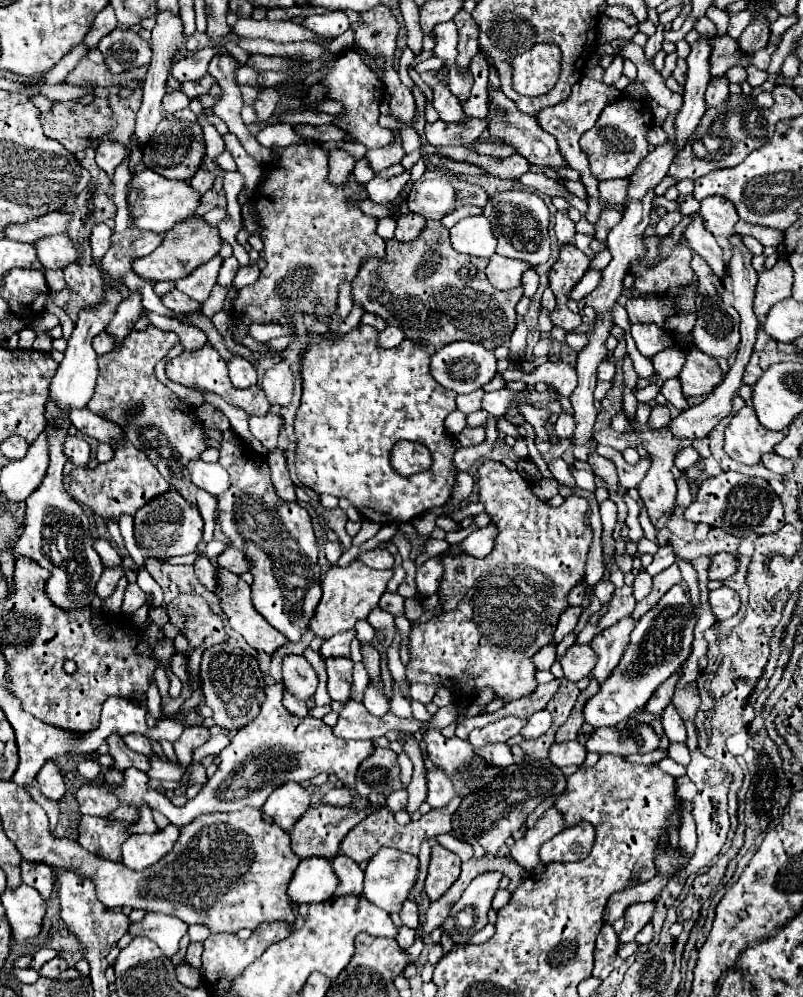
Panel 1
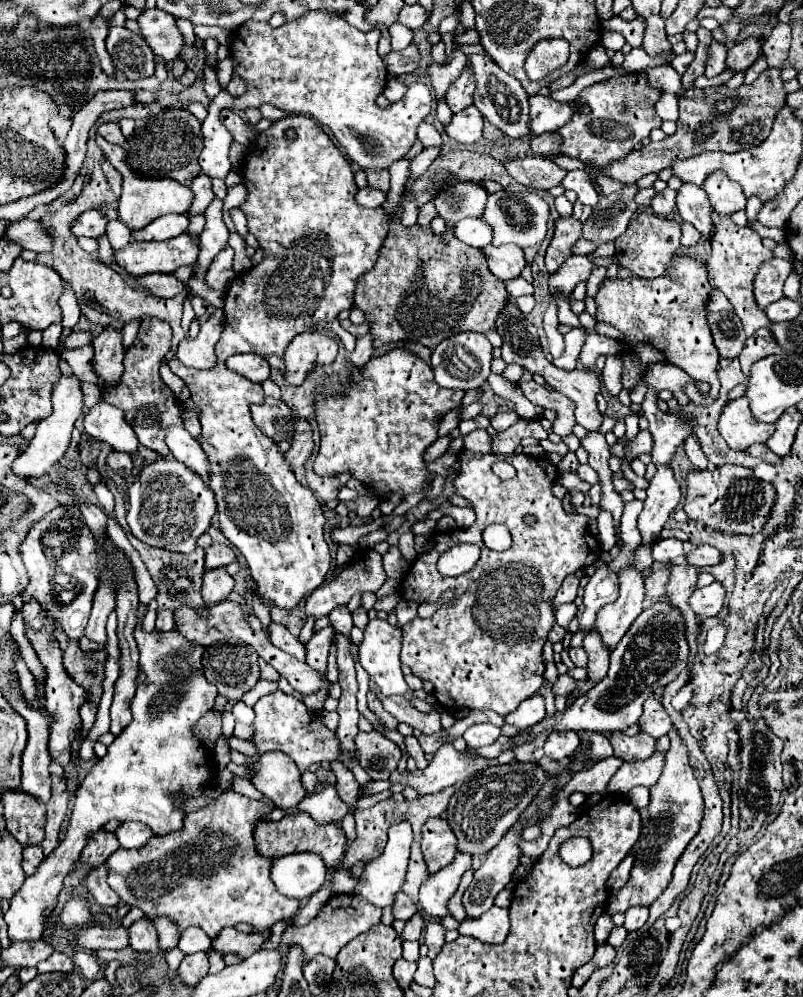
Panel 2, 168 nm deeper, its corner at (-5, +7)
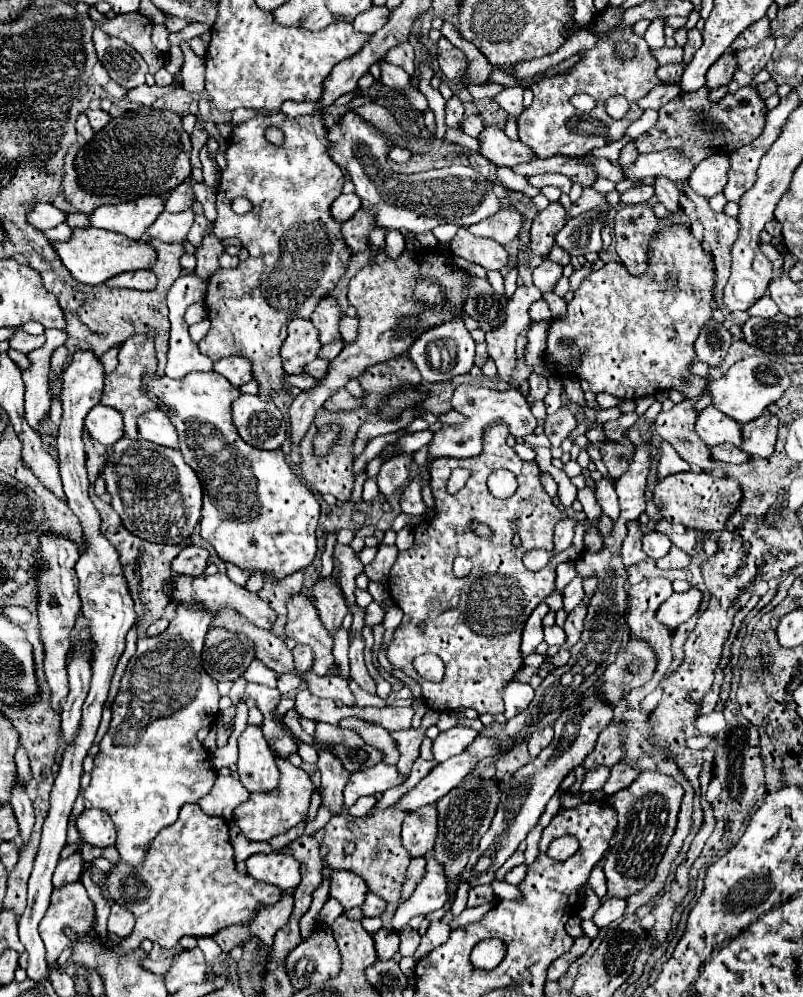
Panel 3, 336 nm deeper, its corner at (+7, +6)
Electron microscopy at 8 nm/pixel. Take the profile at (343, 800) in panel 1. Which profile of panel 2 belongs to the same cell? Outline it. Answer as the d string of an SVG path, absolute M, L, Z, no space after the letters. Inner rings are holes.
M327 785L321 793L309 795L307 799L303 799L301 805L297 805L297 809L285 813L295 813L295 811L305 811L319 823L333 823L333 821L341 821L347 815L349 807L341 801L337 787Z

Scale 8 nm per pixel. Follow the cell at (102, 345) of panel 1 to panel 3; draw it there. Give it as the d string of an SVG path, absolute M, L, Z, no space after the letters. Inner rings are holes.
M23 330L15 332L9 338L9 346L13 350L17 350L17 352L23 352L23 354L29 354L31 350L35 350L35 348L39 348L43 344L45 344L45 336L31 336L31 334L23 332Z

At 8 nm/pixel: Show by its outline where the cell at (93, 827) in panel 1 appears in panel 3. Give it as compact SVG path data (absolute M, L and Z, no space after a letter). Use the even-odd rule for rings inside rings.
M73 854L57 864L53 874L53 886L61 888L69 882L77 882L81 878L81 872L83 872L83 860L79 854Z

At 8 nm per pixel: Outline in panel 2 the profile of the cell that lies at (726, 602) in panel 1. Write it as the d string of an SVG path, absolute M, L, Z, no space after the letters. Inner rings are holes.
M715 581L709 587L703 589L695 589L695 593L691 595L691 607L697 613L697 617L713 617L719 615L719 611L723 609L723 601L725 601L725 587Z

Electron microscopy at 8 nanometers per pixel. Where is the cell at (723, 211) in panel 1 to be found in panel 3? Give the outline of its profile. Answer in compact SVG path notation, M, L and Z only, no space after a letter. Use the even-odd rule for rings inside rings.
M711 154L711 158L705 158L703 162L699 162L697 168L691 172L689 186L699 196L711 198L723 192L723 186L727 184L729 166L731 162L727 154Z

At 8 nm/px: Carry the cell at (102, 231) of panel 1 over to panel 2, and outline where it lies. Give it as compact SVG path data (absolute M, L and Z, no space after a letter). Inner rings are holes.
M85 211L75 223L73 223L73 233L77 237L91 237L91 239L99 239L101 235L105 235L105 227L107 227L107 215L103 211Z

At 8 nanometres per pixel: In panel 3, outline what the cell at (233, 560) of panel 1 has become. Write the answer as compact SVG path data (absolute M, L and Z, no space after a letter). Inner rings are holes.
M185 546L171 562L171 570L175 574L187 574L187 576L201 576L203 570L207 568L209 552L199 546Z

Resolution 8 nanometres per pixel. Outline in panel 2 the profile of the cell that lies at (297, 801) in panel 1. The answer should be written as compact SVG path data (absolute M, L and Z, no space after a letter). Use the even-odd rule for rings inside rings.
M265 753L253 767L253 785L265 795L269 797L275 807L279 809L293 809L299 805L299 801L303 801L309 793L307 789L303 789L301 783L301 773L297 769L297 765L283 753Z

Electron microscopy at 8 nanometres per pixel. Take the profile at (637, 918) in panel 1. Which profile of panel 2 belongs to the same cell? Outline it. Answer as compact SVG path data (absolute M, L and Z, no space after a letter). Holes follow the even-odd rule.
M675 727L669 731L669 739L671 739L671 749L665 755L663 775L659 777L657 785L651 787L649 835L645 839L645 845L643 839L635 845L633 849L635 865L631 877L625 883L625 887L609 899L607 913L625 913L631 907L649 907L667 889L673 867L679 861L679 855L683 855L683 851L699 831L703 819L703 797L697 779L693 775L693 769L689 765L687 745L683 745L683 739L679 739Z

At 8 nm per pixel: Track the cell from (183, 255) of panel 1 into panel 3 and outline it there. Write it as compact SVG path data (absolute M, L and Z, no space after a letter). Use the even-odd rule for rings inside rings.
M73 228L69 242L53 242L55 254L61 258L63 266L71 272L71 276L81 284L103 284L107 278L135 270L135 262L139 260L155 260L155 252L147 242L129 240L123 234L115 234L99 228Z

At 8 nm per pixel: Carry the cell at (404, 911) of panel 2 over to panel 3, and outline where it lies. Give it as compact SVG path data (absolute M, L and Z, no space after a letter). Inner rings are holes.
M367 892L365 894L365 902L361 906L361 912L363 912L363 916L381 916L385 906L387 904L379 896L375 896L373 892Z

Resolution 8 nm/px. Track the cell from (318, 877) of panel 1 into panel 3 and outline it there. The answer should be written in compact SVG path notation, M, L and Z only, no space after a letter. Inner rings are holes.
M253 854L247 858L247 872L261 880L279 886L283 892L299 884L299 862L287 854Z

